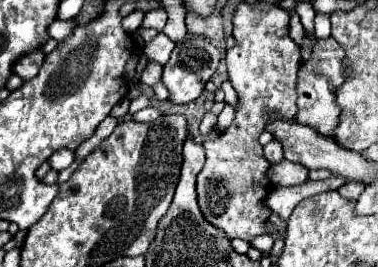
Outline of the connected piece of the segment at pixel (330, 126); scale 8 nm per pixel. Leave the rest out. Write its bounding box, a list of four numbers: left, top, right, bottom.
[296,33,344,135]

